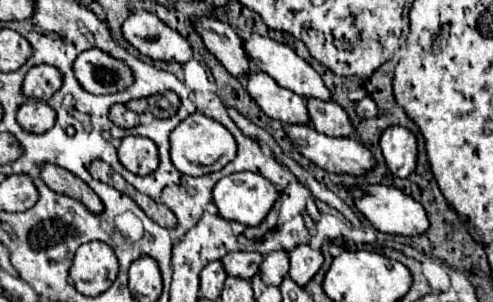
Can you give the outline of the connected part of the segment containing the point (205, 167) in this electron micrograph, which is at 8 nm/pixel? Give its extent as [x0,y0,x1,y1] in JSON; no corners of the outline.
[170,113,236,175]

